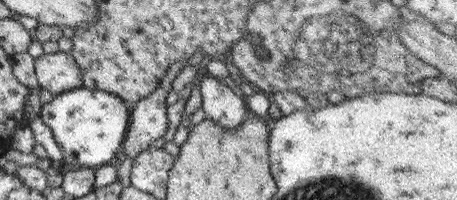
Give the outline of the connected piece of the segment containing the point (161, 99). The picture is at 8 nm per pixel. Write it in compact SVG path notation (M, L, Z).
M168 73L147 96L128 104L128 123L118 153L120 159L134 159L154 140L161 137L167 128L165 117L166 94L170 91L173 73Z

